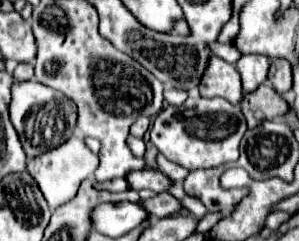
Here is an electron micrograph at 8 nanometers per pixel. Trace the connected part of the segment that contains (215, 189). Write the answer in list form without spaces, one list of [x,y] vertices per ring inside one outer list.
[[[232,164],[206,168],[206,170],[192,170],[184,180],[186,194],[198,198],[208,212],[216,212],[216,204],[222,210],[230,210],[246,196],[246,190],[238,190],[238,188],[226,190],[220,186],[220,174],[230,166]]]

